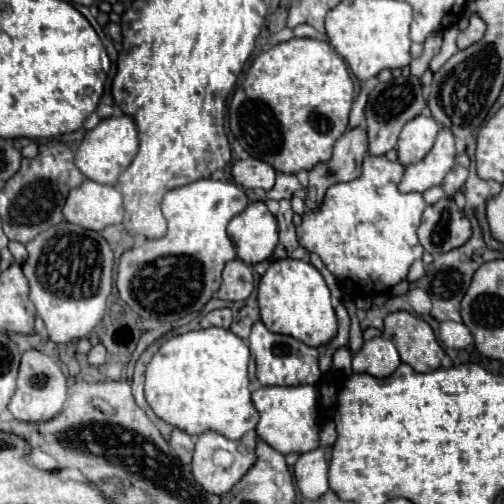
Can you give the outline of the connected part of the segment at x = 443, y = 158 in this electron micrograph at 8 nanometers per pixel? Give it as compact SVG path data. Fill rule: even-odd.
M442 128L434 148L416 164L404 168L404 178L400 180L400 192L420 192L424 194L432 186L440 186L446 172L452 168L456 158L454 136L448 128Z

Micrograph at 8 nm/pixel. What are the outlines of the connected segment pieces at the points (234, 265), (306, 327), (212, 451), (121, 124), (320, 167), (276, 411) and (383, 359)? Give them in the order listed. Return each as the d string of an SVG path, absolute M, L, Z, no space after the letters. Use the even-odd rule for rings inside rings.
M234 258L224 266L222 286L218 290L220 300L246 300L254 288L254 276L250 266Z
M274 260L258 284L258 308L264 326L270 332L292 336L308 346L328 344L336 336L336 316L330 302L330 290L322 274L304 260Z
M204 432L196 438L194 458L192 458L192 474L196 482L210 494L224 496L228 494L236 482L244 478L248 468L256 464L256 434L248 432L240 440L228 440L218 432Z
M130 116L106 118L106 120L100 120L100 124L94 130L90 130L82 140L76 152L76 166L86 178L96 180L98 184L116 186L120 174L130 166L136 152L138 152L138 132L136 132L134 120Z
M364 128L344 132L344 136L334 144L332 158L324 164L316 164L316 168L310 170L310 186L316 188L316 204L310 204L312 210L322 204L324 194L330 186L354 180L360 174L366 150L368 144Z
M262 386L252 392L252 402L260 414L256 434L280 454L312 452L320 444L318 390L316 386Z
M382 336L362 344L360 352L352 358L352 370L358 374L370 374L376 378L390 376L400 366L400 358L392 340Z

